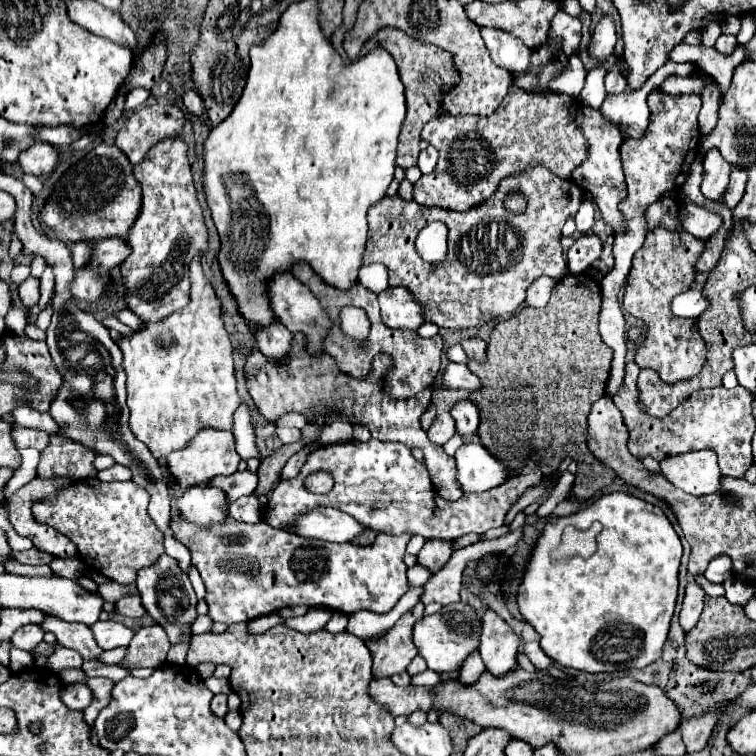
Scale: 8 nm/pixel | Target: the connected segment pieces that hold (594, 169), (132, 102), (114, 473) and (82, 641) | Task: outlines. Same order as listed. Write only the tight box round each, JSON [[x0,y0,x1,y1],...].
[[572,106,626,234],[124,88,150,112],[98,464,132,482],[42,616,104,660]]

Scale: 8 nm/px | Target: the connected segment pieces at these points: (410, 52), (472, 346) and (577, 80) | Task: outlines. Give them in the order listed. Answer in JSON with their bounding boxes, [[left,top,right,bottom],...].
[[362,26,460,170],[462,338,486,362],[548,55,585,96]]

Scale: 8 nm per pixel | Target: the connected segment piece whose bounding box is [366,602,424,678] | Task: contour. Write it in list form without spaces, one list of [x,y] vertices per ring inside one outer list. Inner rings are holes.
[[[418,602],[414,608],[402,614],[400,620],[390,630],[386,630],[380,638],[366,640],[366,646],[370,648],[374,658],[374,668],[372,668],[374,678],[394,676],[406,670],[406,666],[418,654],[412,642],[412,626],[422,616],[424,616],[424,604]]]

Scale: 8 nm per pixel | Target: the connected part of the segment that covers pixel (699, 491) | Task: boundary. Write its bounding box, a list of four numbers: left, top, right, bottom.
[660,450,736,504]

